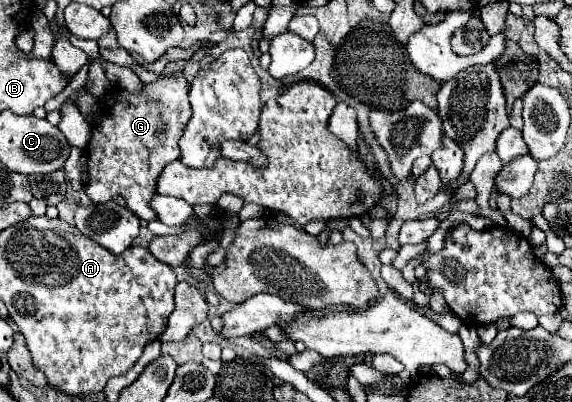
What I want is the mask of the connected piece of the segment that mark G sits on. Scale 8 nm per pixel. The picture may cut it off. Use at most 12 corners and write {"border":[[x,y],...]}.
{"border":[[184,74],[114,90],[86,146],[96,204],[150,200],[180,158],[190,120]]}

